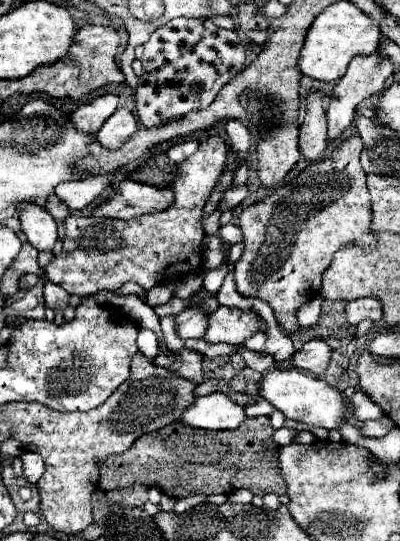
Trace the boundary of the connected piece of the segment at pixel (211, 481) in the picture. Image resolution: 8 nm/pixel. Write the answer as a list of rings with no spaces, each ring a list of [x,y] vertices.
[[[269,416],[249,418],[237,430],[203,430],[203,428],[189,428],[183,422],[173,422],[157,432],[147,432],[133,442],[129,452],[109,456],[99,462],[99,488],[115,490],[125,488],[131,484],[145,484],[153,486],[159,484],[161,492],[173,498],[181,498],[193,490],[207,492],[207,494],[227,494],[235,488],[247,488],[253,494],[267,494],[273,492],[277,496],[285,494],[285,482],[277,472],[277,446],[273,442],[273,426]]]

